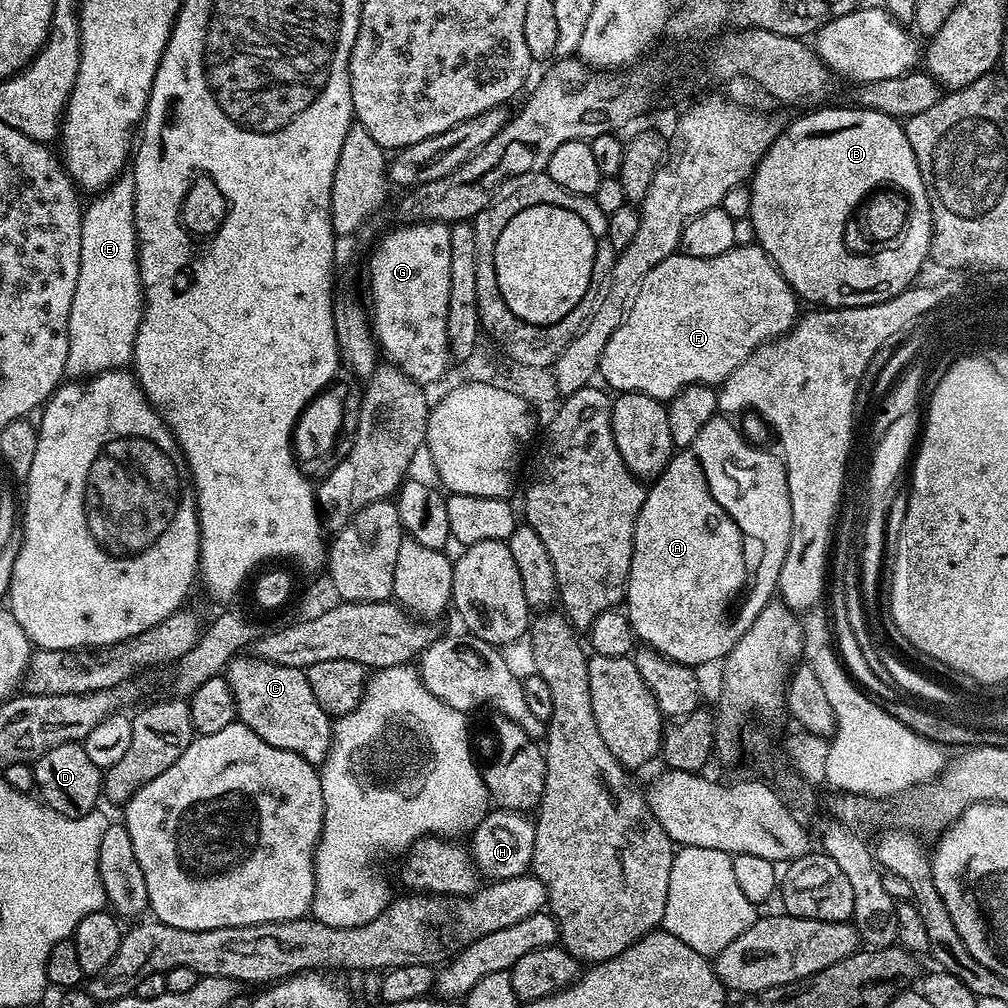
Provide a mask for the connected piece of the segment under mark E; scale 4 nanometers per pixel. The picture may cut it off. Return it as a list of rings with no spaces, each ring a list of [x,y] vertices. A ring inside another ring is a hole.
[[[121,174],[87,201],[82,218],[82,254],[78,266],[78,286],[74,286],[74,302],[70,302],[70,330],[65,373],[72,378],[87,378],[124,370],[132,363],[134,338],[144,313],[144,287],[140,281],[140,263],[136,245],[134,202],[136,191],[131,175]]]

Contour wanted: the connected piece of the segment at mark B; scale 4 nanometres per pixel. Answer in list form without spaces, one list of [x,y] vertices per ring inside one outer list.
[[[847,106],[848,108],[820,108],[808,110],[805,116],[800,116],[793,122],[789,128],[785,127],[780,135],[776,137],[776,141],[768,147],[764,157],[760,163],[756,165],[755,172],[750,177],[750,189],[752,193],[752,205],[750,206],[749,216],[754,222],[754,234],[756,235],[756,243],[760,245],[763,252],[768,255],[774,263],[776,269],[782,274],[782,278],[786,278],[786,282],[796,291],[797,297],[801,301],[809,300],[809,305],[823,306],[825,308],[857,308],[858,306],[870,306],[878,302],[886,302],[890,298],[894,298],[898,294],[902,294],[902,290],[913,287],[916,275],[920,272],[920,267],[924,263],[929,263],[930,253],[932,250],[932,228],[922,228],[922,226],[910,226],[908,228],[908,236],[904,236],[904,243],[895,247],[893,251],[886,251],[881,255],[868,257],[856,255],[851,250],[846,249],[842,244],[842,232],[846,226],[845,216],[848,216],[849,208],[852,208],[856,200],[859,200],[863,191],[872,188],[874,184],[880,181],[893,181],[901,186],[912,186],[912,182],[924,182],[922,178],[922,170],[918,170],[918,158],[914,158],[914,150],[910,150],[910,138],[906,138],[903,123],[895,120],[892,116],[882,114],[878,110],[870,110],[869,108],[858,108],[855,106]]]

